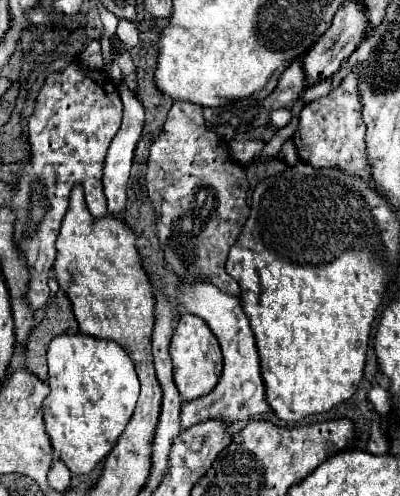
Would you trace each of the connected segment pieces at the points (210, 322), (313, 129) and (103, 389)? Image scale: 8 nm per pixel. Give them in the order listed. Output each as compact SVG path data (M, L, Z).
M199 282L197 286L181 284L179 302L183 304L183 308L189 314L199 316L201 320L207 322L207 326L211 326L211 332L217 336L221 350L223 350L223 358L225 358L225 366L223 366L219 384L203 398L185 402L181 406L181 430L189 430L191 426L201 424L205 420L221 420L229 426L239 420L249 420L249 418L269 414L271 406L267 404L267 398L265 398L265 384L261 378L255 338L249 328L249 320L241 310L239 298L227 296L207 282Z
M357 66L351 74L347 74L345 80L339 84L339 88L333 90L329 96L309 102L301 110L301 122L297 126L293 142L303 162L309 162L315 168L337 166L347 174L355 174L355 176L367 174L367 158L365 158L365 142L363 142L365 124L361 120L361 104L357 96L359 70L361 66Z
M87 334L57 336L47 348L49 396L43 400L43 424L53 450L73 474L89 474L115 446L129 422L139 380L127 352L111 340L97 340Z

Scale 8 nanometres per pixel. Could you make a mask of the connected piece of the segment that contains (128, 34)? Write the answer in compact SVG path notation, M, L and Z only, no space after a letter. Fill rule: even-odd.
M119 20L117 38L127 46L135 46L137 44L137 28L135 28L135 24L129 22L129 20Z

